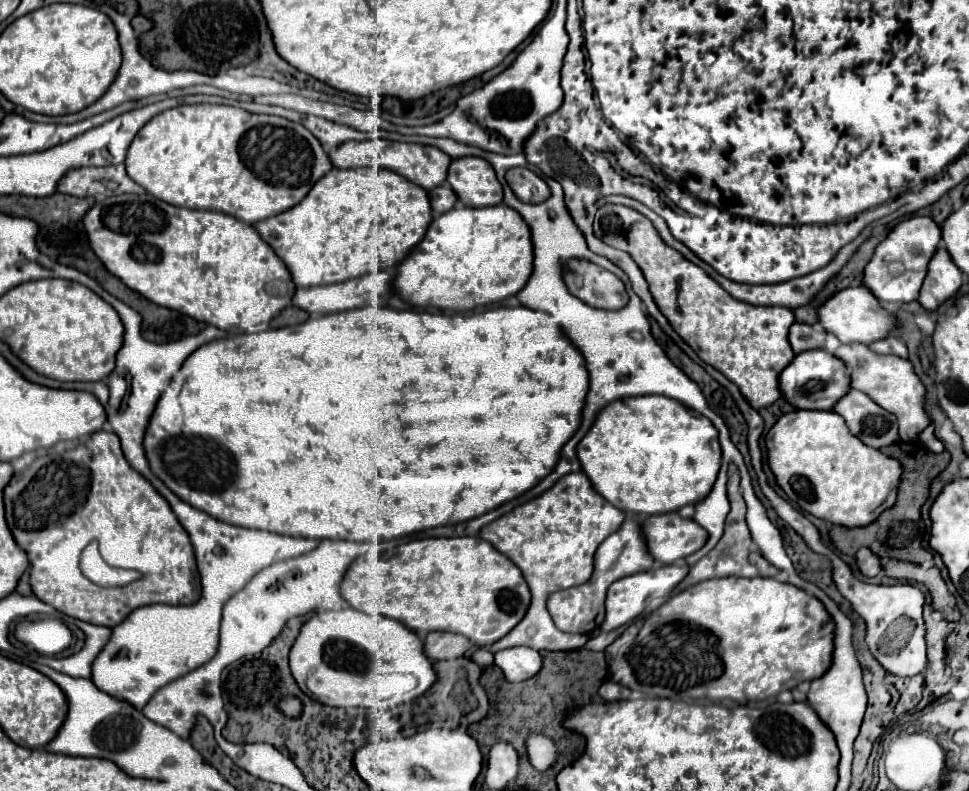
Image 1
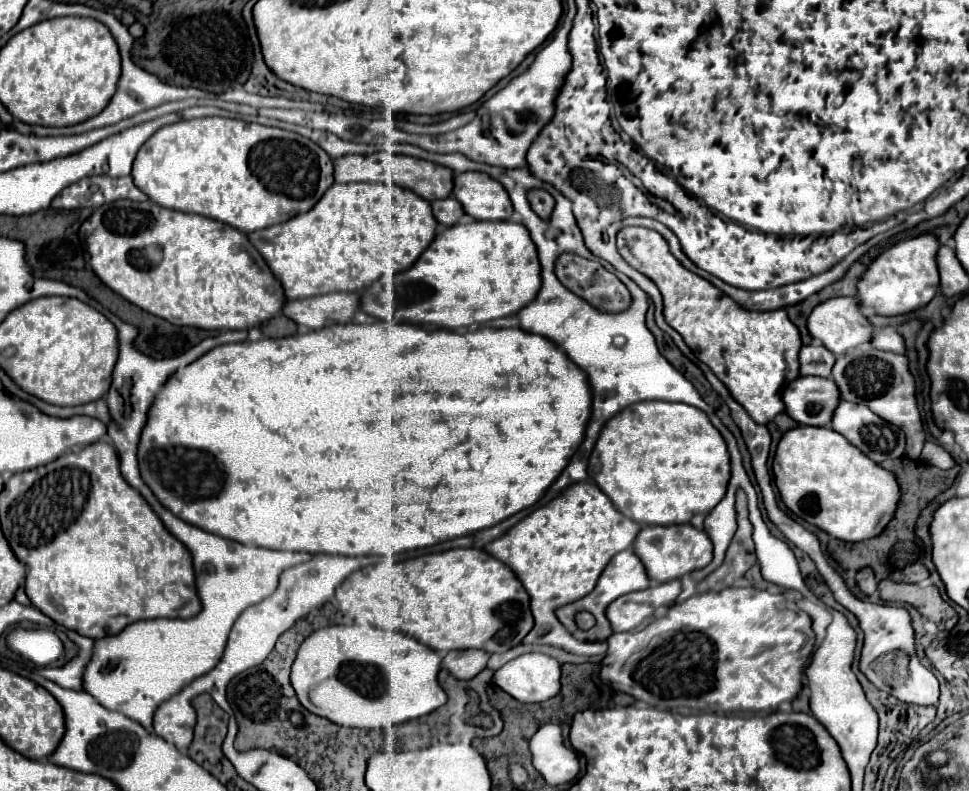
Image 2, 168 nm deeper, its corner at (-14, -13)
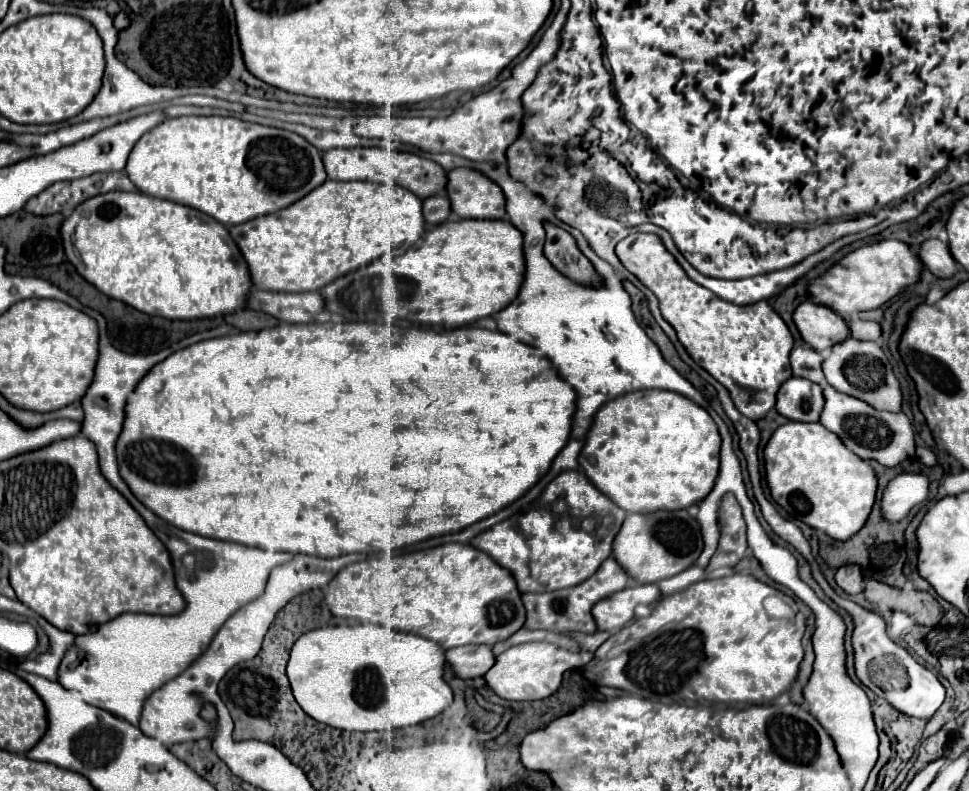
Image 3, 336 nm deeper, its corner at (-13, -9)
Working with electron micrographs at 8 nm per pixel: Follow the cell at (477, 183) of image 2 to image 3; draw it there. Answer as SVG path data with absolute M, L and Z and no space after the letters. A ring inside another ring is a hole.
M474 168L448 172L446 194L460 218L506 218L506 198L496 182Z

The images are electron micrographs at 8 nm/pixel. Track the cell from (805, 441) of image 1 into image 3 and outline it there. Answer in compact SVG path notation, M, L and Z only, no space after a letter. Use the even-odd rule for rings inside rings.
M820 422L780 426L764 448L764 462L770 494L792 518L826 532L834 540L848 540L866 524L876 502L878 478L866 460L848 450Z

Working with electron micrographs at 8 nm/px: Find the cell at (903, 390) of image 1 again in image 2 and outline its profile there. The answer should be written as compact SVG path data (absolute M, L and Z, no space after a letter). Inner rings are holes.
M863 344L863 346L847 350L841 358L837 358L831 378L835 380L835 384L839 388L841 400L863 402L875 414L879 414L883 420L899 426L907 436L905 454L911 460L919 458L923 442L925 442L925 430L923 430L923 422L921 422L921 416L917 410L915 382L913 382L909 368L907 368L905 356L877 350L877 348L871 348L869 344Z

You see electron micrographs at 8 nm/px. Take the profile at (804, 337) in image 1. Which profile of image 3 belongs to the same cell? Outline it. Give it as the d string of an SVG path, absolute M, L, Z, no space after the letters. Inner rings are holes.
M808 344L794 348L792 354L790 354L790 364L792 364L794 376L808 378L808 380L824 386L826 380L824 380L824 374L822 374L822 362L824 362L824 358L814 348L810 348Z

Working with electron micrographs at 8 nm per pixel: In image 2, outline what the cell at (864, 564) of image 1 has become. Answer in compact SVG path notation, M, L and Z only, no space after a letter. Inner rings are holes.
M863 568L863 570L859 570L857 576L855 576L855 582L857 582L859 590L861 590L863 594L867 594L867 596L873 594L873 592L877 590L877 580L875 580L871 568Z

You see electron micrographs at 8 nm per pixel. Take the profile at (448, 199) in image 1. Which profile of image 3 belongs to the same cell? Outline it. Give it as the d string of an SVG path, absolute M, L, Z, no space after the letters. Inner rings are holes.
M442 194L442 196L434 196L434 198L426 198L424 200L424 218L426 224L442 224L450 218L452 208L450 208L450 200Z

